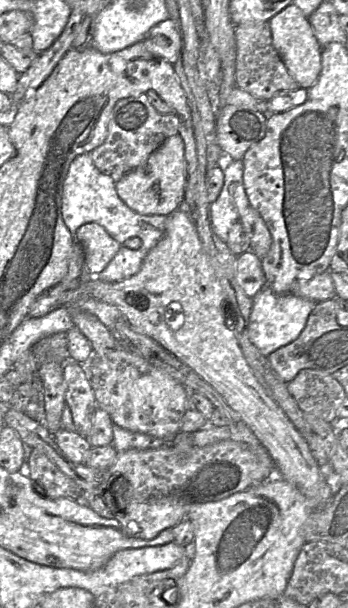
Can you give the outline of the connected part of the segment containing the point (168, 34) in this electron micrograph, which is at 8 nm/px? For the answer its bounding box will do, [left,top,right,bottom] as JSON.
[141,18,182,65]

